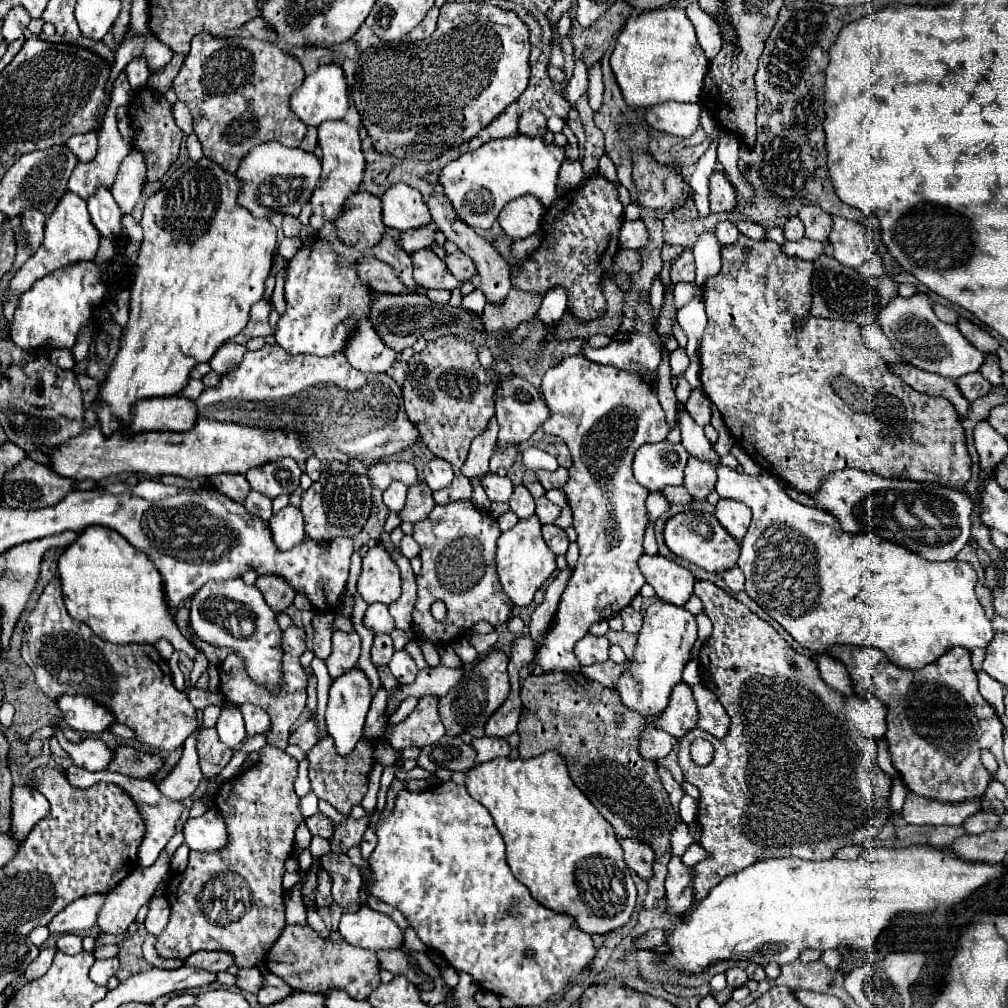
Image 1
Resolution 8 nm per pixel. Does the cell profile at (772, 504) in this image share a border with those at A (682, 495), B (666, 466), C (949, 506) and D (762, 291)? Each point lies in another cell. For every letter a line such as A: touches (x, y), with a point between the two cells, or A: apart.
A: apart
B: touches (685, 447)
C: touches (893, 543)
D: touches (769, 472)

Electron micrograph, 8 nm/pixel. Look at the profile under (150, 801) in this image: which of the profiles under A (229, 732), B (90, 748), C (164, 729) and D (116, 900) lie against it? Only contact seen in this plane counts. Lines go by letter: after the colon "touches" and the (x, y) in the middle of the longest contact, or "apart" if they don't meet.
A: apart
B: touches (89, 769)
C: apart
D: touches (153, 862)

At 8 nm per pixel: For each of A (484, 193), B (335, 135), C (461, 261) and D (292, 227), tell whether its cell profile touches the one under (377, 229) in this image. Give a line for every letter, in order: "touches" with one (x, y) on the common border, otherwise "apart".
A: apart
B: touches (343, 202)
C: apart
D: apart

